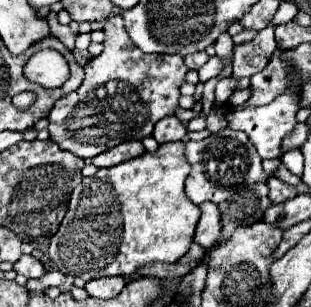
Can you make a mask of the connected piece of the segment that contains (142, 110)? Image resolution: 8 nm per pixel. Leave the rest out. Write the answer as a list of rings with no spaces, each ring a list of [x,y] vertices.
[[[110,16],[106,18],[104,24],[104,50],[100,56],[92,58],[86,66],[84,66],[84,82],[78,90],[66,94],[64,98],[60,98],[54,108],[48,114],[50,126],[50,140],[54,140],[62,150],[68,150],[80,158],[94,158],[100,152],[106,152],[110,148],[114,148],[120,142],[128,142],[128,140],[142,140],[144,136],[150,136],[154,130],[154,124],[158,120],[162,120],[164,116],[174,114],[174,110],[178,108],[178,98],[180,98],[180,86],[184,84],[186,72],[188,68],[184,66],[184,58],[176,56],[176,54],[146,54],[140,48],[134,46],[134,42],[130,40],[122,18]]]

